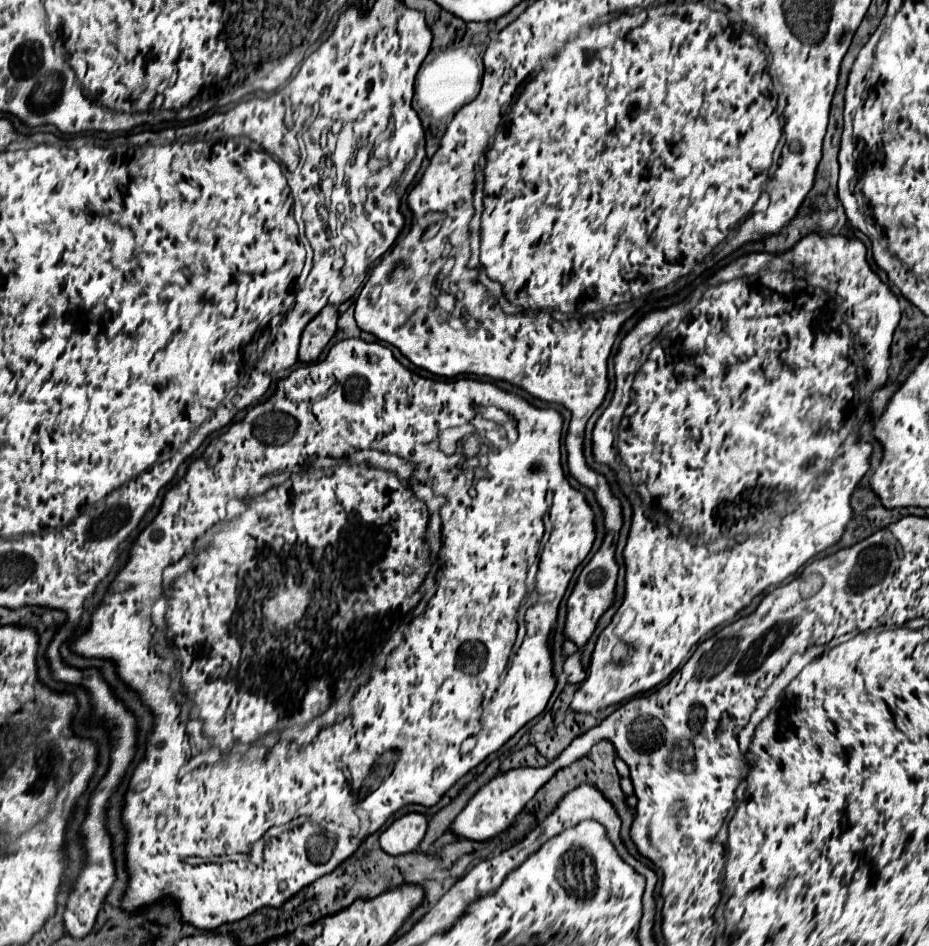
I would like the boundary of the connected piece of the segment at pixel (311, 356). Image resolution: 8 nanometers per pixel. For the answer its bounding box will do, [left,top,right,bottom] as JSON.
[298,306,338,362]

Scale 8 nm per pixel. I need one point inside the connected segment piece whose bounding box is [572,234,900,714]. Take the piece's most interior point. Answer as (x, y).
(725, 426)

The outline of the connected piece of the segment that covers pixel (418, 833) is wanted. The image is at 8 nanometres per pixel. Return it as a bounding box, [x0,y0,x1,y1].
[380,812,426,856]

